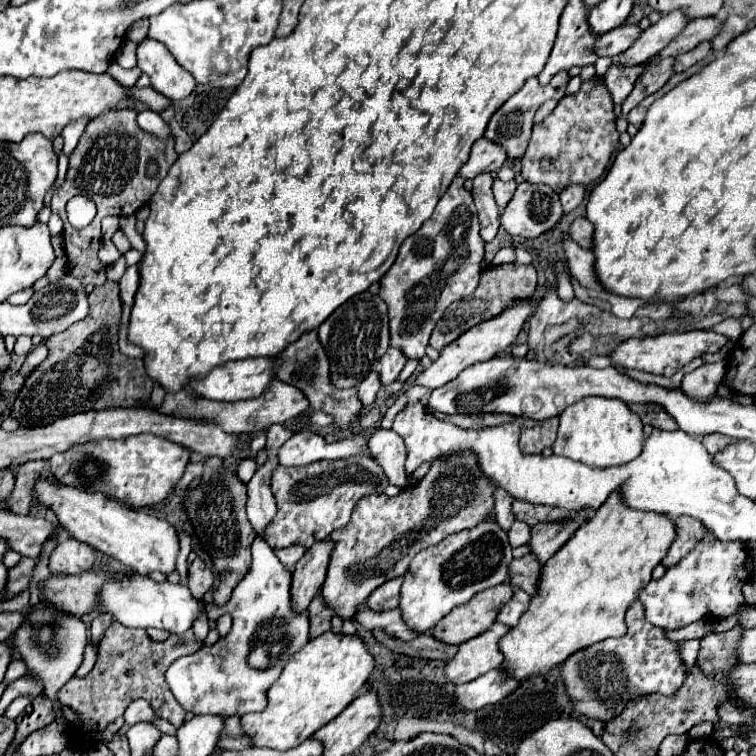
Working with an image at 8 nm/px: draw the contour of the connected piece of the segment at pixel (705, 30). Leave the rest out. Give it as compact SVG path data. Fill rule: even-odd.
M714 17L694 19L684 27L684 31L676 39L672 39L672 43L668 43L668 47L664 47L658 53L658 57L676 57L686 51L692 51L698 43L710 41L720 29L722 29L720 19L714 19Z

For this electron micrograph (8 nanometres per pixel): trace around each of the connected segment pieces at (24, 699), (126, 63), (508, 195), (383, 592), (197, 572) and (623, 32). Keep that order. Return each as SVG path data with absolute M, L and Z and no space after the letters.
M22 696L16 698L6 709L4 715L9 718L15 720L22 711L27 707L28 703L32 701L31 696Z
M126 43L116 51L114 61L124 67L124 69L132 69L136 67L136 43Z
M494 179L494 197L496 197L496 203L500 209L504 209L508 205L508 201L512 199L516 191L516 181L510 181L510 183L504 183L500 179Z
M396 577L380 585L376 591L372 591L372 595L366 599L366 607L370 607L372 611L388 611L396 609L398 601L400 601L400 579Z
M194 559L188 567L188 583L186 583L192 595L196 595L196 599L202 599L204 593L212 589L212 583L214 583L212 571L206 567L206 563L202 563L200 559Z
M620 25L618 29L600 35L592 51L598 57L616 57L620 55L620 51L626 51L626 47L630 47L636 41L636 35L640 33L642 31L638 29L638 25Z

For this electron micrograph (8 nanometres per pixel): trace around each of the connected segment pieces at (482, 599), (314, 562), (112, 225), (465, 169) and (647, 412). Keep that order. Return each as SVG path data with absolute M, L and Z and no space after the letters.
M510 583L480 591L480 595L474 595L468 603L464 603L464 607L456 607L456 611L450 611L444 619L440 619L440 623L436 623L436 627L432 629L432 637L448 645L460 645L480 635L496 621L500 607L510 597Z
M316 541L310 547L310 551L306 551L304 557L296 563L292 571L292 585L290 585L290 601L294 613L306 611L310 601L320 593L330 551L332 551L330 541Z
M107 216L101 222L102 238L111 239L114 233L120 228L119 220L116 216Z
M482 137L472 145L470 159L462 165L458 175L462 179L474 179L480 173L494 173L504 165L504 161L504 149L496 147L496 143L488 143L488 139Z
M630 405L630 409L634 413L638 413L642 423L646 423L646 425L652 425L658 429L668 429L668 431L678 429L676 421L668 413L664 413L664 409L658 405Z

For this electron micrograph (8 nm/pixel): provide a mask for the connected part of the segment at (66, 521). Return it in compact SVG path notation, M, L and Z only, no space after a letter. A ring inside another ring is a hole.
M38 479L32 487L32 495L42 507L56 513L58 525L68 531L70 537L94 547L108 557L118 559L126 569L138 571L142 575L150 575L154 569L166 575L176 569L178 535L168 521L130 509L98 491L62 485L56 479Z

